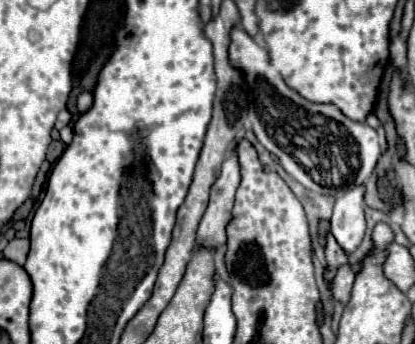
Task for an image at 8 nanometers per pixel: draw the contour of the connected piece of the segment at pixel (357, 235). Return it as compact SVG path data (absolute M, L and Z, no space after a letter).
M359 185L335 201L331 233L349 255L365 235L365 185Z

